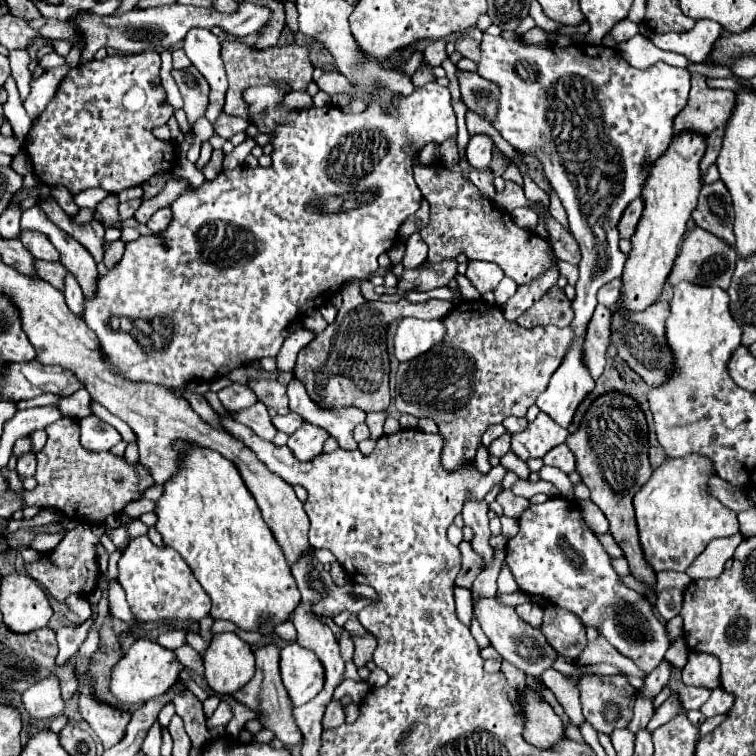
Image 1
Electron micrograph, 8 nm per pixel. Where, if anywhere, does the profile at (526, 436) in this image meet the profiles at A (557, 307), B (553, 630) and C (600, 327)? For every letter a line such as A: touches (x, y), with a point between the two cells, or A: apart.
A: apart
B: apart
C: apart

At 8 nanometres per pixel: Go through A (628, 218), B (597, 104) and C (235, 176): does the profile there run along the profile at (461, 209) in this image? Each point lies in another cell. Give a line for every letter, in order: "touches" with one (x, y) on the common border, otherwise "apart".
A: apart
B: touches (578, 275)
C: touches (415, 180)

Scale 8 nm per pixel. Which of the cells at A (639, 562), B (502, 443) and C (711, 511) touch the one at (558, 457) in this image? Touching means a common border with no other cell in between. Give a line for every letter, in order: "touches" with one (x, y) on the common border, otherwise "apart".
A: touches (573, 453)
B: apart
C: apart

